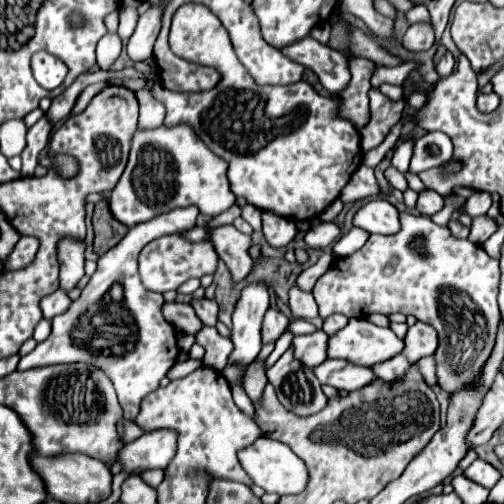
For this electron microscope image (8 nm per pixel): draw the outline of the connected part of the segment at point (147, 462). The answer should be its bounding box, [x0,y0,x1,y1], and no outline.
[114,430,176,472]

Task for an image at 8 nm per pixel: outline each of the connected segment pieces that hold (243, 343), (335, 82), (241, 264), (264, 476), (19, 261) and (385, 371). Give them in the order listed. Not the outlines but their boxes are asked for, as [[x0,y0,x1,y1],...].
[[228,282,270,366],[280,36,348,92],[212,226,254,284],[238,438,308,494],[4,236,40,272],[372,354,410,382]]

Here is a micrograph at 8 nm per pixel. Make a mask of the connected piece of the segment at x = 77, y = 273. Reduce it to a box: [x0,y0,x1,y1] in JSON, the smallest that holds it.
[58,238,86,290]

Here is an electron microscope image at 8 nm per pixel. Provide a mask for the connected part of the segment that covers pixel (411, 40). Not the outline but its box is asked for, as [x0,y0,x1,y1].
[402,24,434,52]

